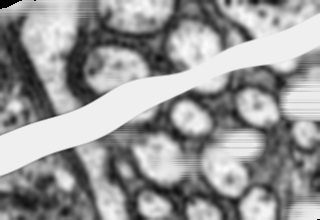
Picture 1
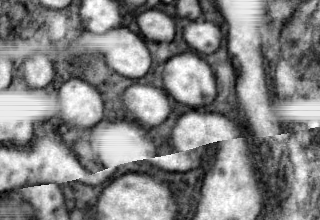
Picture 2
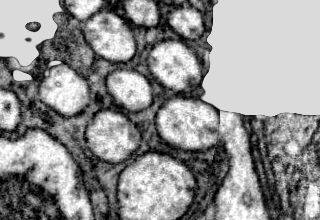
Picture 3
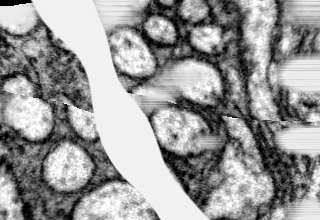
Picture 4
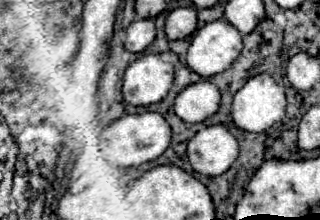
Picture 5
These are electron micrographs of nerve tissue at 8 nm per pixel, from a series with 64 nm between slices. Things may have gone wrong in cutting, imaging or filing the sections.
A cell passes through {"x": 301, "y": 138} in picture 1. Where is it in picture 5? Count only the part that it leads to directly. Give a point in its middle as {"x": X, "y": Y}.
{"x": 303, "y": 71}

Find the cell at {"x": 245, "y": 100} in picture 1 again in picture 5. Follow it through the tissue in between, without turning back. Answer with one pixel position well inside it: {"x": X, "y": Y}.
{"x": 260, "y": 104}

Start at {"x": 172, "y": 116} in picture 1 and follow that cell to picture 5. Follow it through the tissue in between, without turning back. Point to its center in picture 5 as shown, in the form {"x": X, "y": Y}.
{"x": 197, "y": 102}

